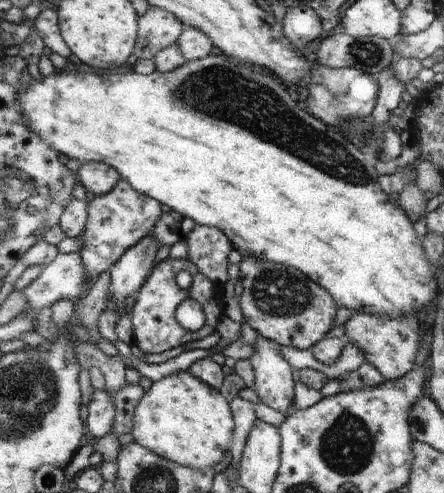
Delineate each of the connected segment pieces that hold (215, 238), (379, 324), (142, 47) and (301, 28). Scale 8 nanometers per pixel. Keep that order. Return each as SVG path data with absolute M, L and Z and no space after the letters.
M197 225L186 238L188 260L209 281L223 286L227 280L227 255L231 244L225 234L211 226Z
M353 313L343 324L343 342L355 344L363 355L363 360L383 376L384 380L401 378L407 374L415 362L415 352L419 349L419 321L413 314L387 318L387 316L369 316L369 314Z
M150 6L150 11L139 17L138 25L138 42L134 48L134 55L138 59L154 59L158 52L177 43L185 29L182 20L179 20L178 16L156 6Z
M295 5L286 8L281 20L283 36L291 48L299 49L321 34L321 22L311 8Z

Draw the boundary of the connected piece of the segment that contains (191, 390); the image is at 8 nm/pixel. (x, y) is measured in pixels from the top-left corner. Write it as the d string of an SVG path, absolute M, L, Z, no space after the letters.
M189 371L157 380L139 402L132 436L151 452L189 468L211 468L231 446L231 410L217 389L203 384Z

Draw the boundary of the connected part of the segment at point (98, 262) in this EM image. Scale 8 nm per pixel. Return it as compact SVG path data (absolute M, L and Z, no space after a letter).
M123 178L119 180L113 191L107 192L107 194L103 196L94 196L93 200L88 203L85 230L83 230L83 234L77 239L77 242L80 244L78 253L81 254L83 264L85 264L85 270L87 270L87 274L89 274L89 278L91 278L93 284L87 286L87 290L85 290L79 298L75 298L75 302L81 302L81 300L91 292L91 287L96 283L99 276L104 272L110 271L115 264L122 259L123 254L125 254L129 248L133 248L135 244L143 240L145 236L152 234L155 226L159 223L159 219L162 218L163 213L161 202L139 192L138 189L133 188L133 186Z

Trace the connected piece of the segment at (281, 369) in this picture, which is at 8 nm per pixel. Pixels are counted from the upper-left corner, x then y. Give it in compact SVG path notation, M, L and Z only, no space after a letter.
M261 335L255 338L253 354L248 359L254 376L252 390L257 398L265 406L287 414L292 409L295 384L289 364Z

